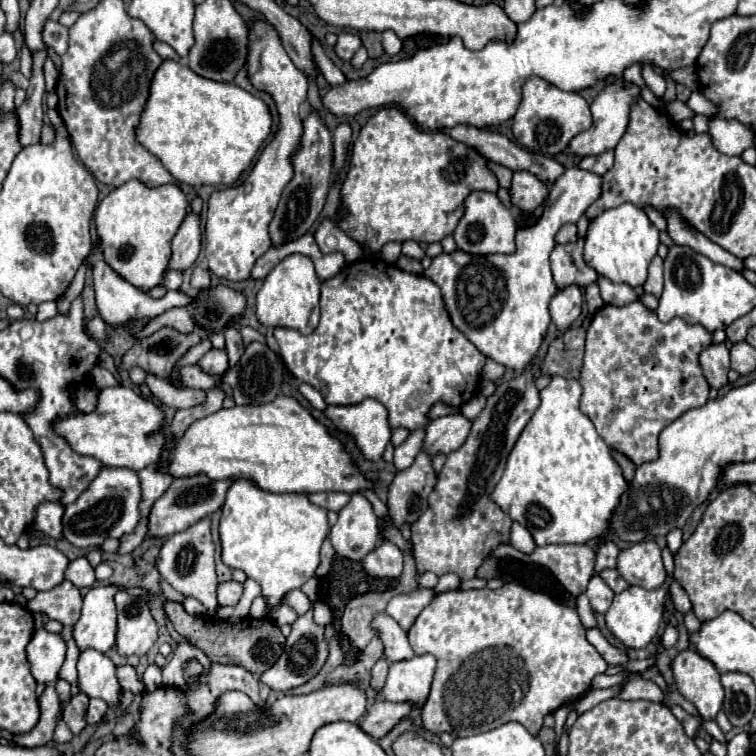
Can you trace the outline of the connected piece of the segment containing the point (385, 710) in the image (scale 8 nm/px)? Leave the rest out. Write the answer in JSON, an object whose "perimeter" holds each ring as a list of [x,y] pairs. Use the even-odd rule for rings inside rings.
{"perimeter":[[[378,701],[368,707],[364,719],[360,721],[360,727],[372,735],[374,739],[384,737],[390,733],[394,725],[398,725],[402,719],[410,717],[414,711],[414,703],[390,703],[390,701]]]}

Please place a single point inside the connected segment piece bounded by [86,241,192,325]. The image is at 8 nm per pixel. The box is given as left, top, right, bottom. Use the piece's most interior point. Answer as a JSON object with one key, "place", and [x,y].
{"place":[118,301]}

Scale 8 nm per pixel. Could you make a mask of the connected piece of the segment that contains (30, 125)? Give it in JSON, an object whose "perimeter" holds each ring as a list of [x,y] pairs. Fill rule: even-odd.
{"perimeter":[[[46,51],[34,53],[32,61],[34,61],[34,73],[30,79],[30,87],[28,87],[28,97],[26,101],[16,109],[16,117],[20,123],[20,131],[18,131],[18,139],[20,145],[34,145],[40,141],[40,129],[42,129],[42,97],[46,93],[44,89],[44,75],[42,75],[42,63],[46,59]]]}

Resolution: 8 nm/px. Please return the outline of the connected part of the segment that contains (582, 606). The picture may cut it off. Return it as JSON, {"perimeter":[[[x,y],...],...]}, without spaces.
{"perimeter":[[[582,593],[582,595],[576,599],[576,603],[578,603],[576,609],[578,609],[578,615],[580,615],[580,619],[582,619],[582,625],[584,625],[586,629],[594,629],[598,623],[596,623],[596,615],[594,615],[590,603],[588,603],[588,597]]]}

